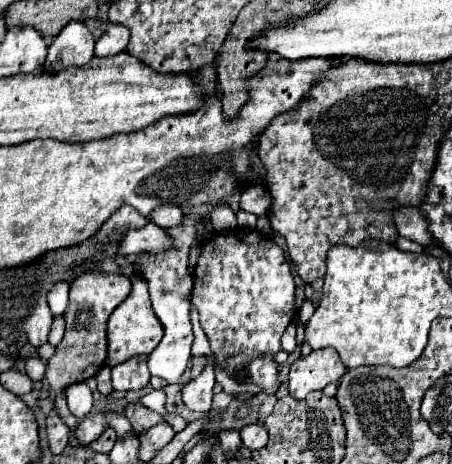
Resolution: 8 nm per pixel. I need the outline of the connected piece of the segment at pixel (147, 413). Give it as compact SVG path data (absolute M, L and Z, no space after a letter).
M142 402L128 404L128 406L124 408L124 412L122 412L122 414L130 420L130 424L132 424L132 428L134 428L134 432L136 432L136 434L142 434L144 430L152 428L154 424L158 424L158 422L162 420L162 418L160 418L160 414L156 414L156 412L152 412L150 408L142 406Z

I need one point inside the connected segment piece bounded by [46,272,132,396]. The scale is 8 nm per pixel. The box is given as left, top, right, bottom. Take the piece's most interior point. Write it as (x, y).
(94, 296)

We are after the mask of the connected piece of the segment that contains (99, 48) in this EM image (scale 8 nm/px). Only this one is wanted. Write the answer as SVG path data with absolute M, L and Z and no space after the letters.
M108 24L106 32L96 40L96 56L114 56L124 52L130 40L130 30L120 24Z

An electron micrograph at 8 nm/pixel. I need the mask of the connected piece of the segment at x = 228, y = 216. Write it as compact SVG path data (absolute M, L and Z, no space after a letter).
M222 204L222 206L216 206L212 216L210 216L212 224L214 224L214 230L216 232L232 232L238 224L236 224L236 214L230 210L228 204Z

